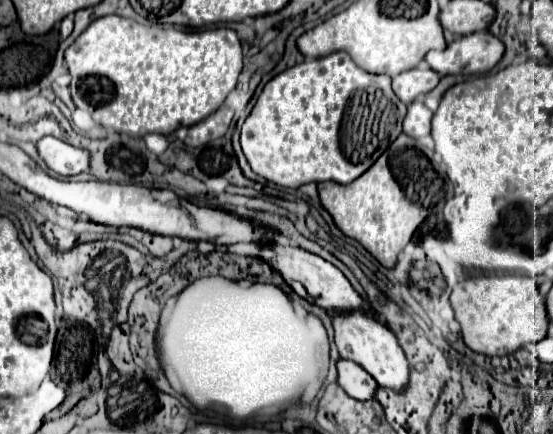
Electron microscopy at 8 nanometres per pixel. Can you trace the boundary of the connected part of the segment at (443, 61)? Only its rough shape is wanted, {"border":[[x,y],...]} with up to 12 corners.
{"border":[[486,30],[432,50],[438,74],[482,74],[496,66],[504,44]]}

